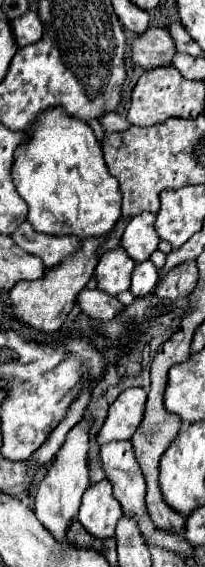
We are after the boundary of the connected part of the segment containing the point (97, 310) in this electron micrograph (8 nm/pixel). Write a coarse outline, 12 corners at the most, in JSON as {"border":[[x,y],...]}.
{"border":[[81,289],[77,305],[93,319],[109,321],[123,305],[101,289]]}

